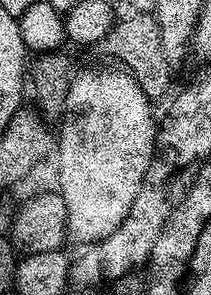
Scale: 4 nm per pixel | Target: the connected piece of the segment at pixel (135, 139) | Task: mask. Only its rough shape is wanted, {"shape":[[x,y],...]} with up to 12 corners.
{"shape":[[77,72],[58,121],[68,237],[130,215],[157,114],[132,74]]}

